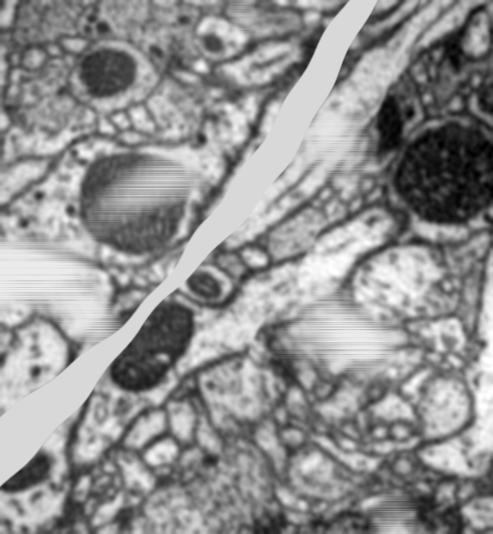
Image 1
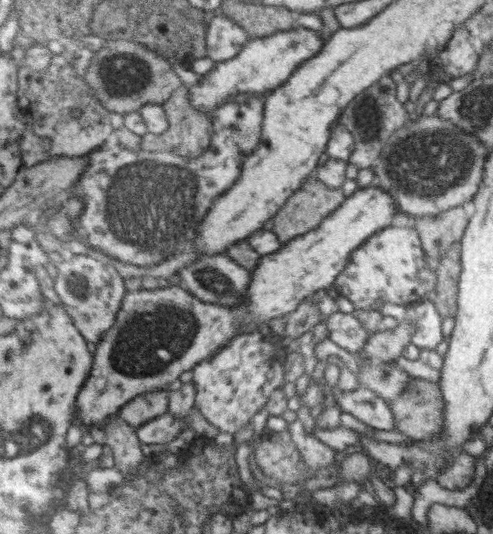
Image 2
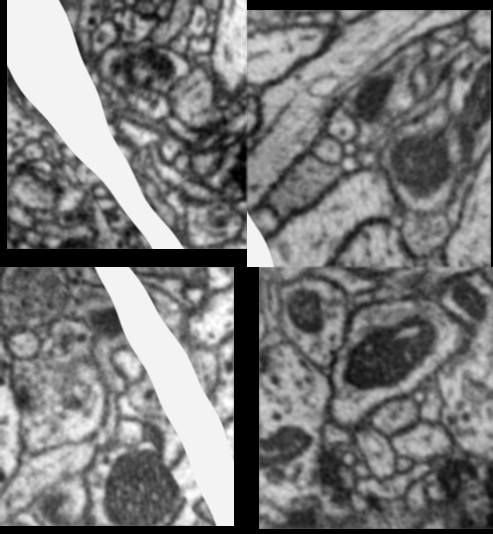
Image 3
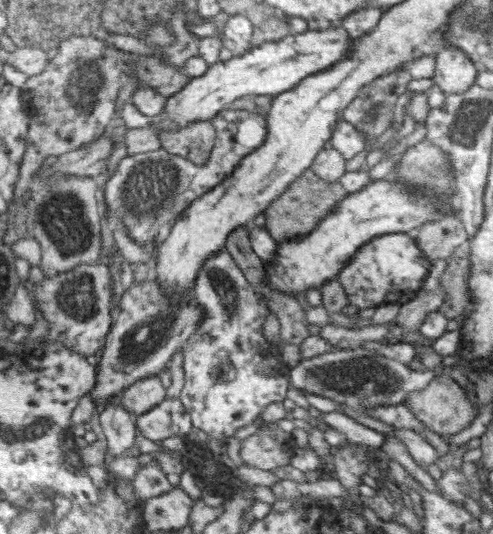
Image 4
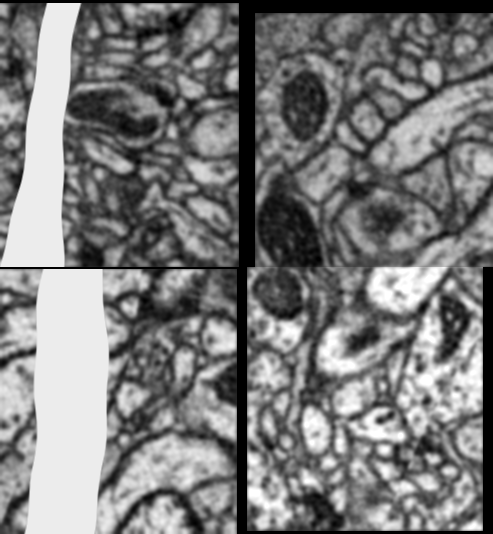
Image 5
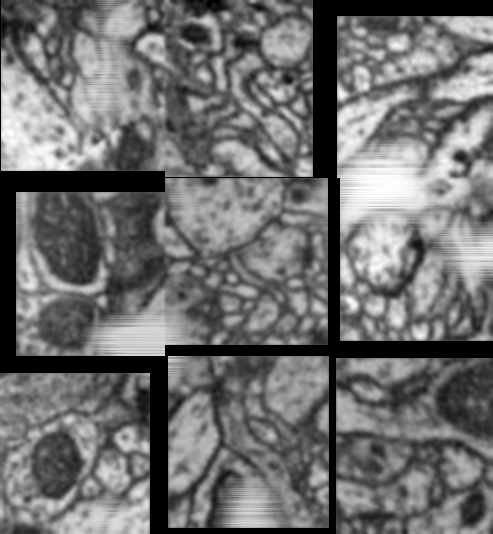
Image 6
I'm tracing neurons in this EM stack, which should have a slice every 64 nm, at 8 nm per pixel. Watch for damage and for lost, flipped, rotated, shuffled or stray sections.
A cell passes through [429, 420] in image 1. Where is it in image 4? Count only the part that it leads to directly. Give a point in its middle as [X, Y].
[445, 407]

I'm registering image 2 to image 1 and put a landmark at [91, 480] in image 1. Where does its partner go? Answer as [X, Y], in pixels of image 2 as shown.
[84, 451]

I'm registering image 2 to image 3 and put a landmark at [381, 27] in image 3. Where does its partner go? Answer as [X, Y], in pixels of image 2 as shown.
[367, 47]

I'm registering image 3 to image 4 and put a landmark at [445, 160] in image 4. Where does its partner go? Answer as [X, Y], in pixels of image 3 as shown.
[444, 144]

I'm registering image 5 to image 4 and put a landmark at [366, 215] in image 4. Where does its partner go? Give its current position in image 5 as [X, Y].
[138, 476]

